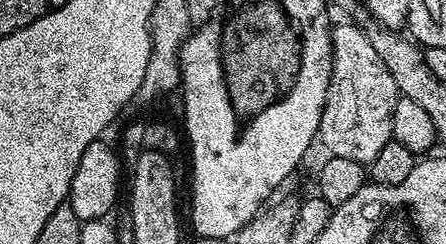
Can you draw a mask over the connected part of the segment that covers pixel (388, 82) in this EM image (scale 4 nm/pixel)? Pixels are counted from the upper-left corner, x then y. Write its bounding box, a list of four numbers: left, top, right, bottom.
[318,23,400,165]

